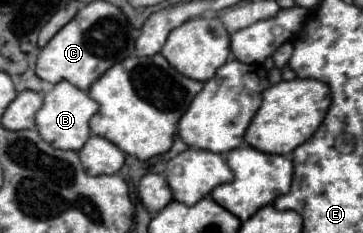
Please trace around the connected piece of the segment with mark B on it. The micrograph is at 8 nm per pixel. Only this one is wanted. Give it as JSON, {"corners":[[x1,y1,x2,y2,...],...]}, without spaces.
{"corners":[[59,81,51,89,43,89,43,107,35,115,35,127,41,135,41,139,55,149,69,149,69,151,79,151,85,141,89,139,89,119,97,113,99,105,89,97,87,91,77,89,69,81]]}

